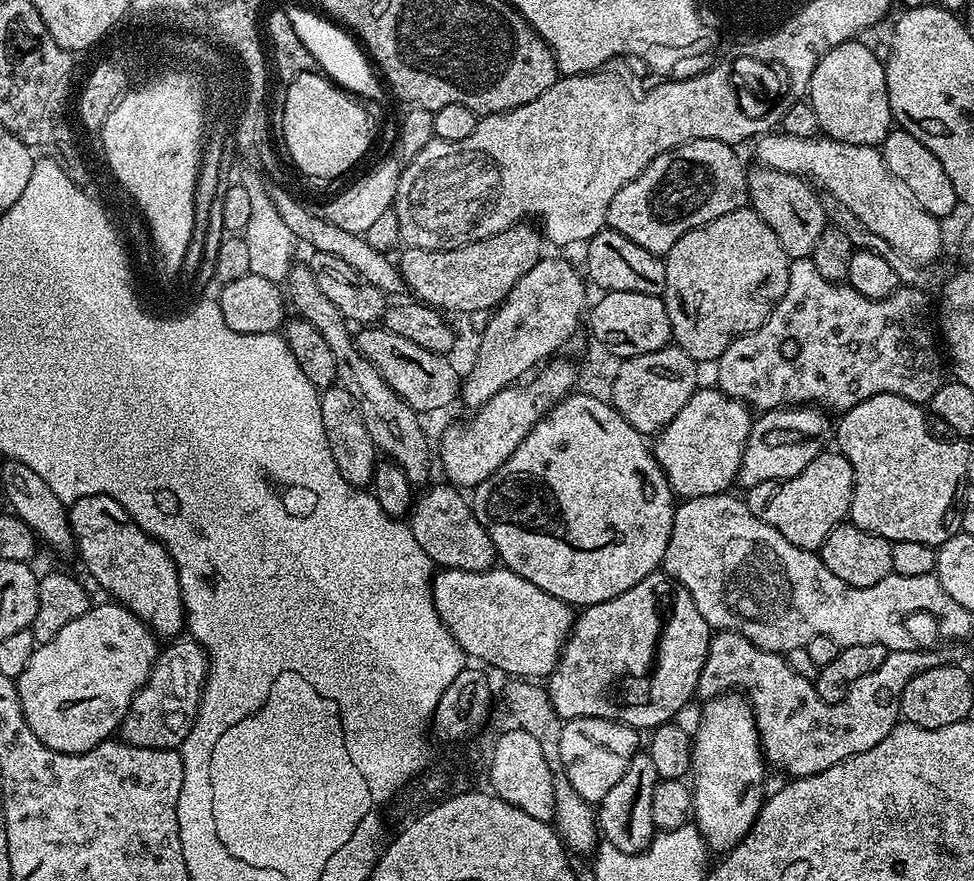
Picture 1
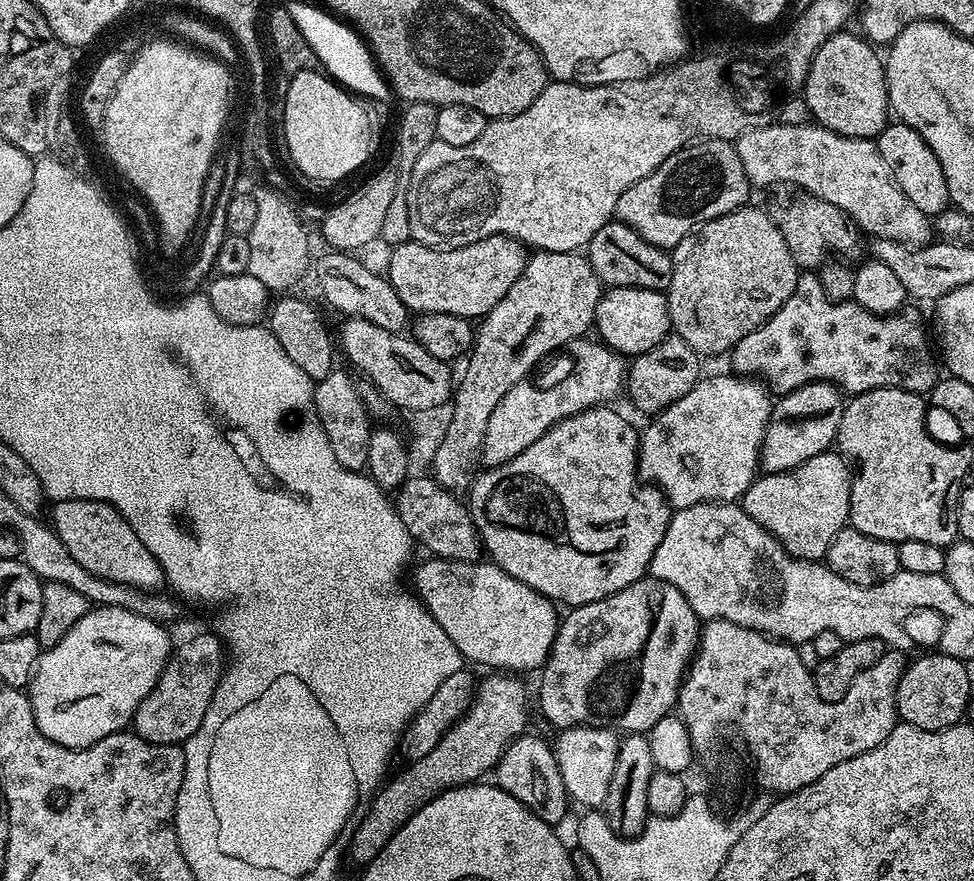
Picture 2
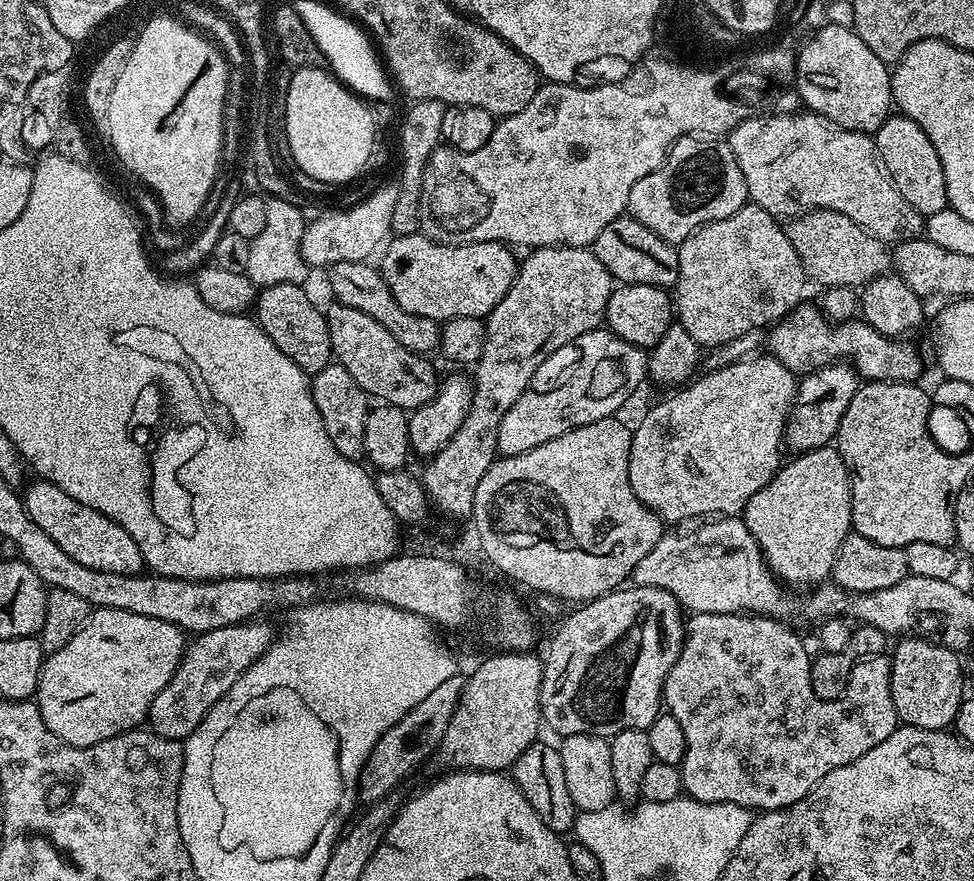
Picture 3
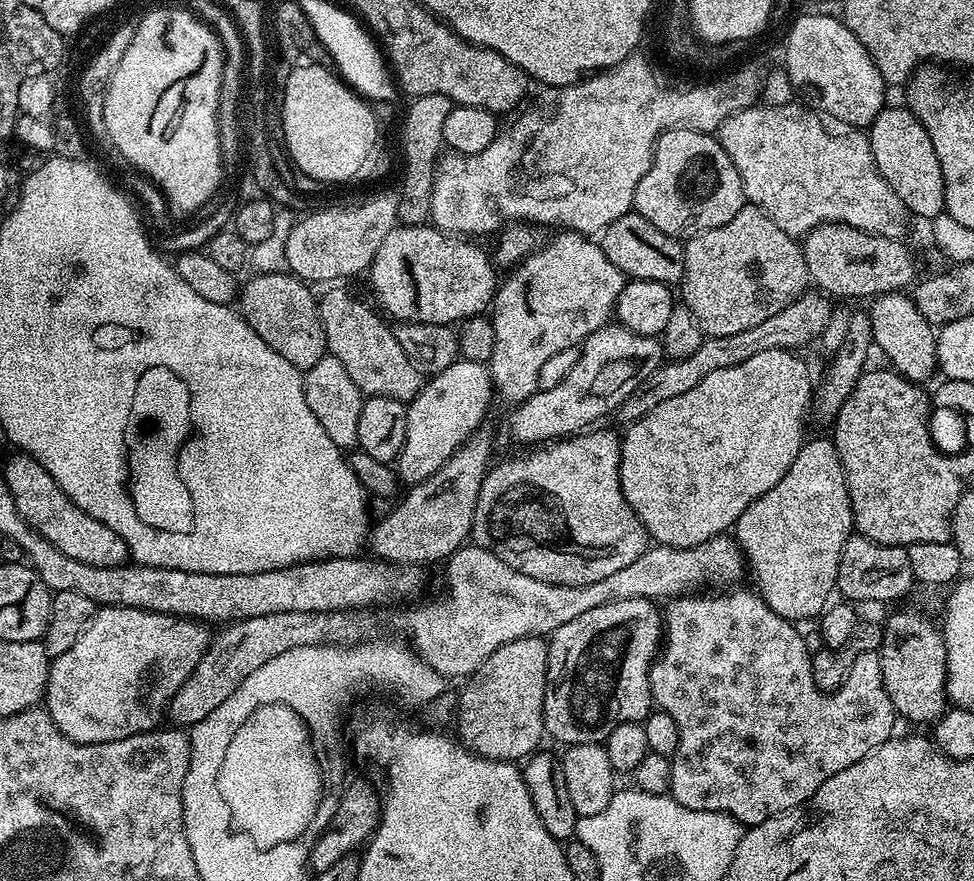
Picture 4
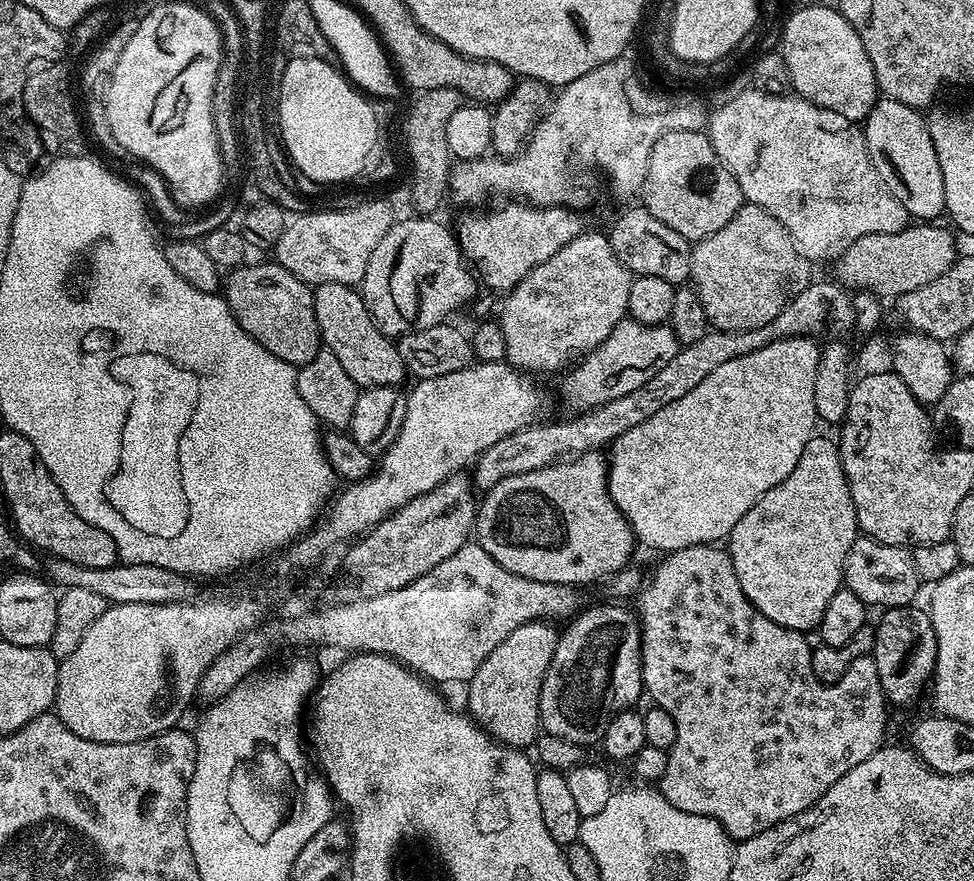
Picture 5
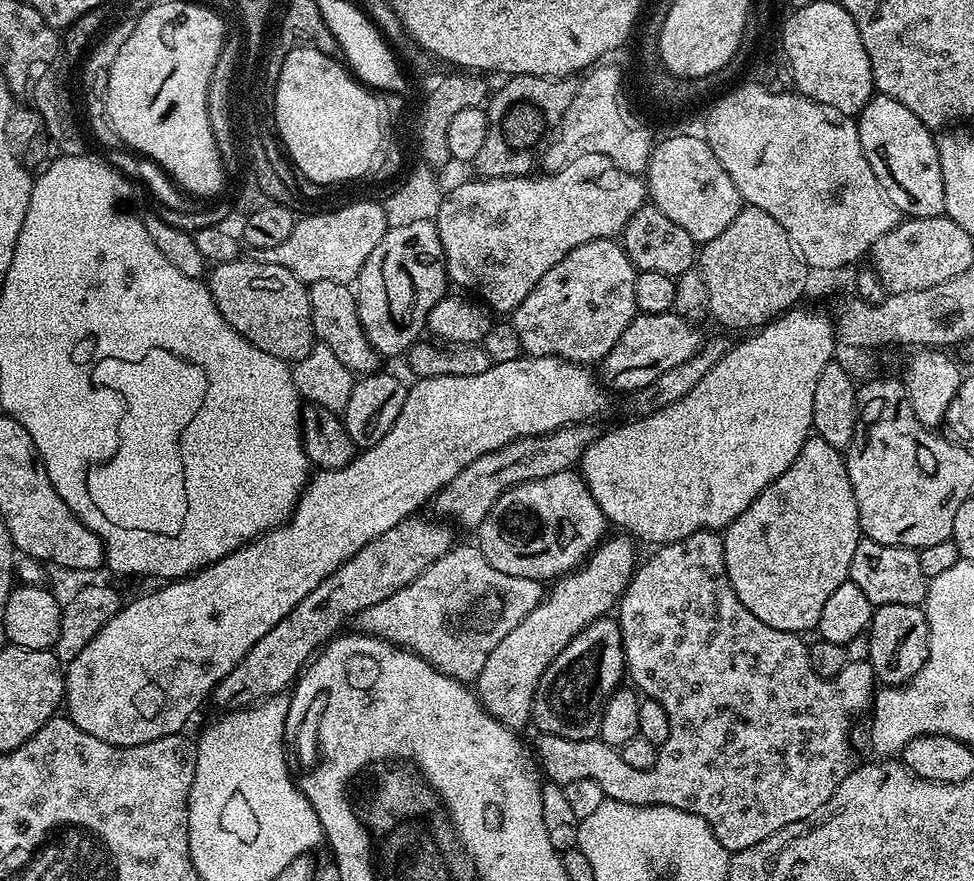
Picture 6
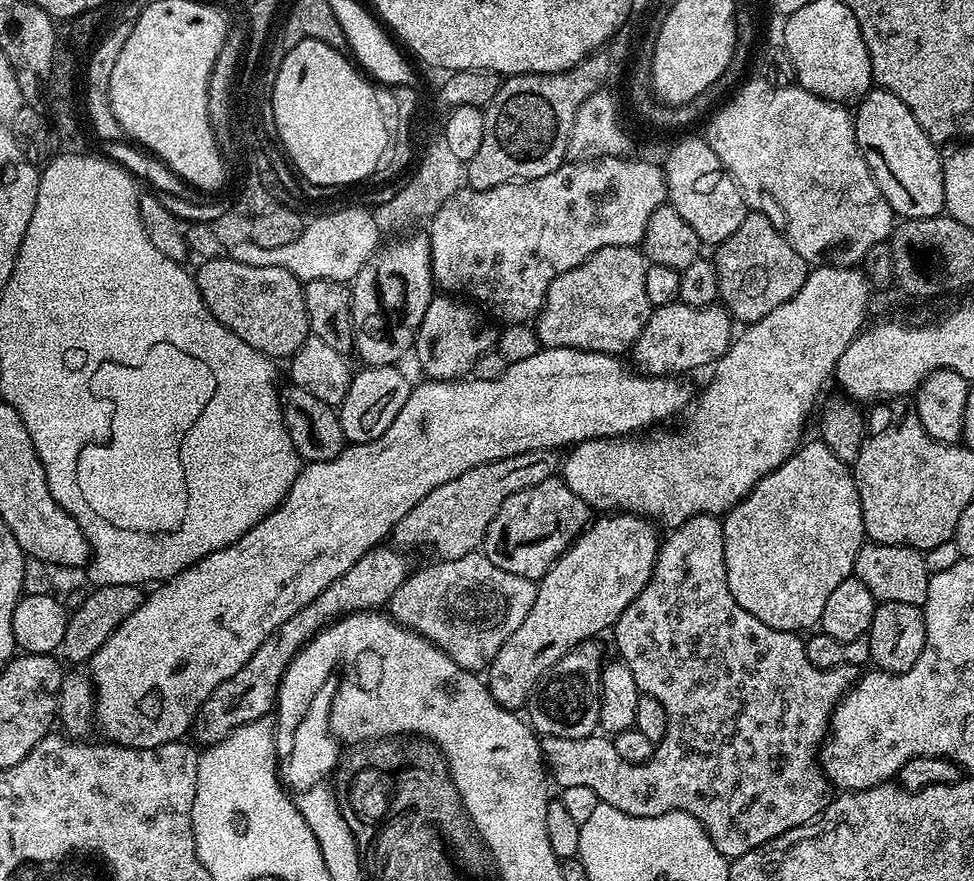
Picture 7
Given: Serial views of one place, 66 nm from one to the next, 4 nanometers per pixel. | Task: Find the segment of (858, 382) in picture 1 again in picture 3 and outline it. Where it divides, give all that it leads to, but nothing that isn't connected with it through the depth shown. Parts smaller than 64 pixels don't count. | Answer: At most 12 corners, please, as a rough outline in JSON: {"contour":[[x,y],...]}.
{"contour":[[797,306],[766,348],[794,374],[850,362],[869,380],[919,381],[911,339]]}

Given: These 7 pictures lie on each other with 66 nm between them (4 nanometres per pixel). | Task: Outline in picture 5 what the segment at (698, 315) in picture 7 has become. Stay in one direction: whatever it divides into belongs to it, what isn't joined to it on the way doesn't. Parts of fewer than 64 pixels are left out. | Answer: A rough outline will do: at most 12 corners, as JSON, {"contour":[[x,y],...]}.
{"contour":[[626,318],[571,369],[576,414],[650,382],[681,347]]}

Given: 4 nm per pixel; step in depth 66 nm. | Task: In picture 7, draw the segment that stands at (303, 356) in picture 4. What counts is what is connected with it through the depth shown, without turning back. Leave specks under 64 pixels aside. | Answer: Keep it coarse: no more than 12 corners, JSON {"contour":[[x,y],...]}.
{"contour":[[222,254],[194,279],[210,314],[263,356],[291,359],[311,328],[284,267]]}

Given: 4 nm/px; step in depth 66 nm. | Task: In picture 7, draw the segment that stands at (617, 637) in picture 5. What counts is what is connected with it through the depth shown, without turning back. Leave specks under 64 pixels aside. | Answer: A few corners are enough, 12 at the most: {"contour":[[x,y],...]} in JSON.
{"contour":[[599,646],[546,670],[526,705],[541,737],[597,731]]}

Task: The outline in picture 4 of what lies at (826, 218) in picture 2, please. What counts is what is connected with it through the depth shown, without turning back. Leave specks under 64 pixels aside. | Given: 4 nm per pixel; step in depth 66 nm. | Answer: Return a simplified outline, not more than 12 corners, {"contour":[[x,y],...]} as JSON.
{"contour":[[820,224],[802,240],[808,279],[832,298],[907,289],[903,239]]}

